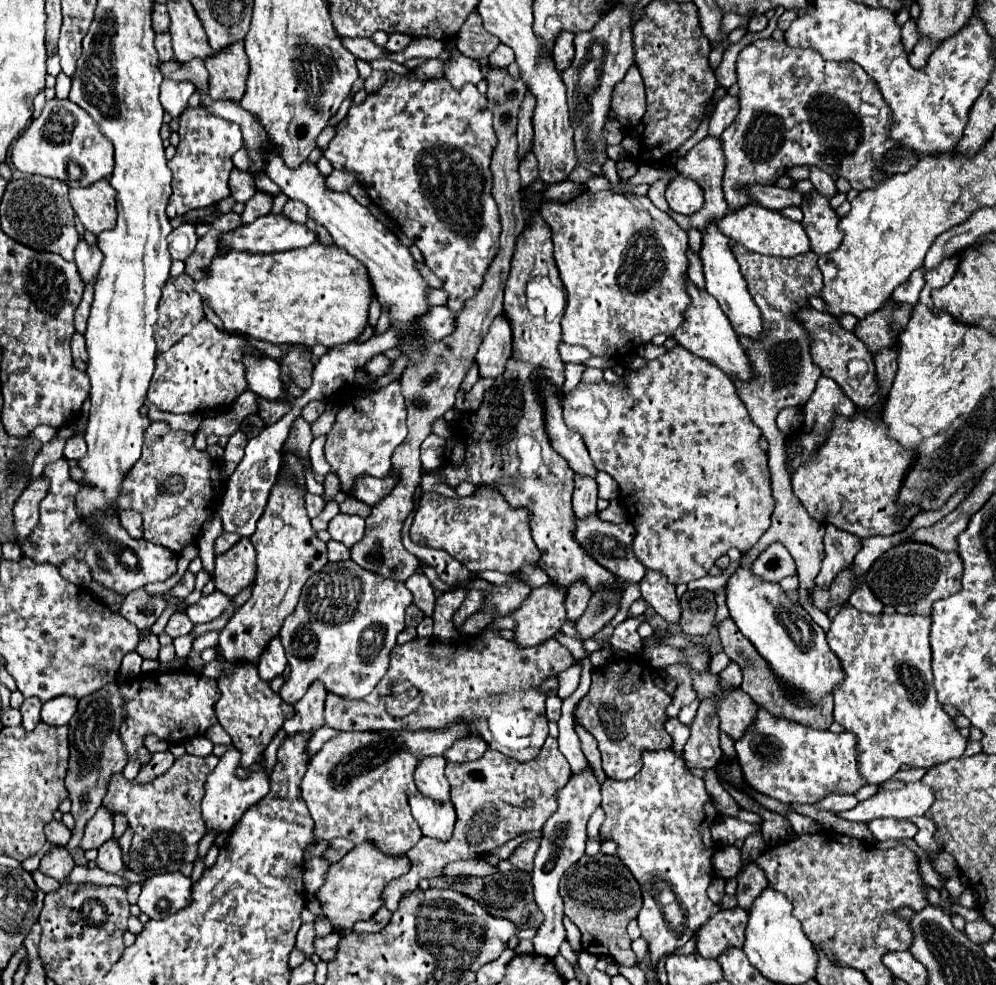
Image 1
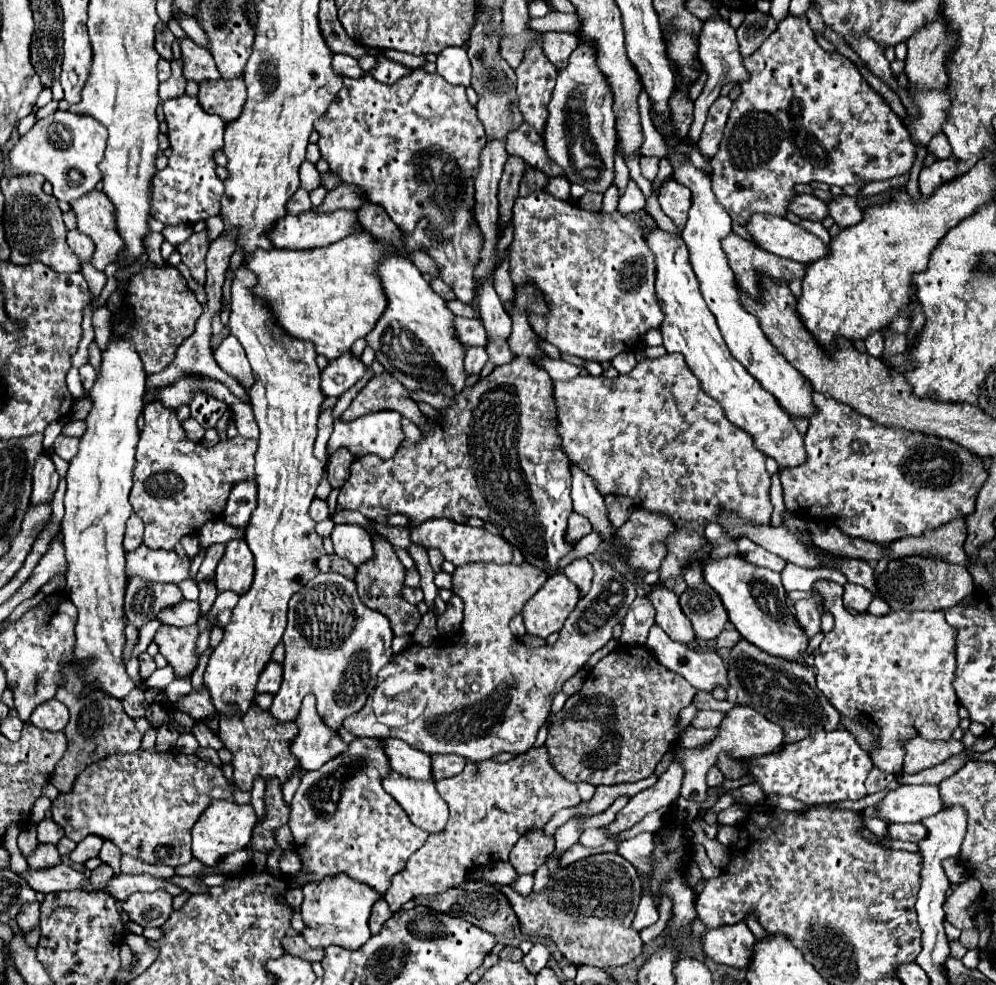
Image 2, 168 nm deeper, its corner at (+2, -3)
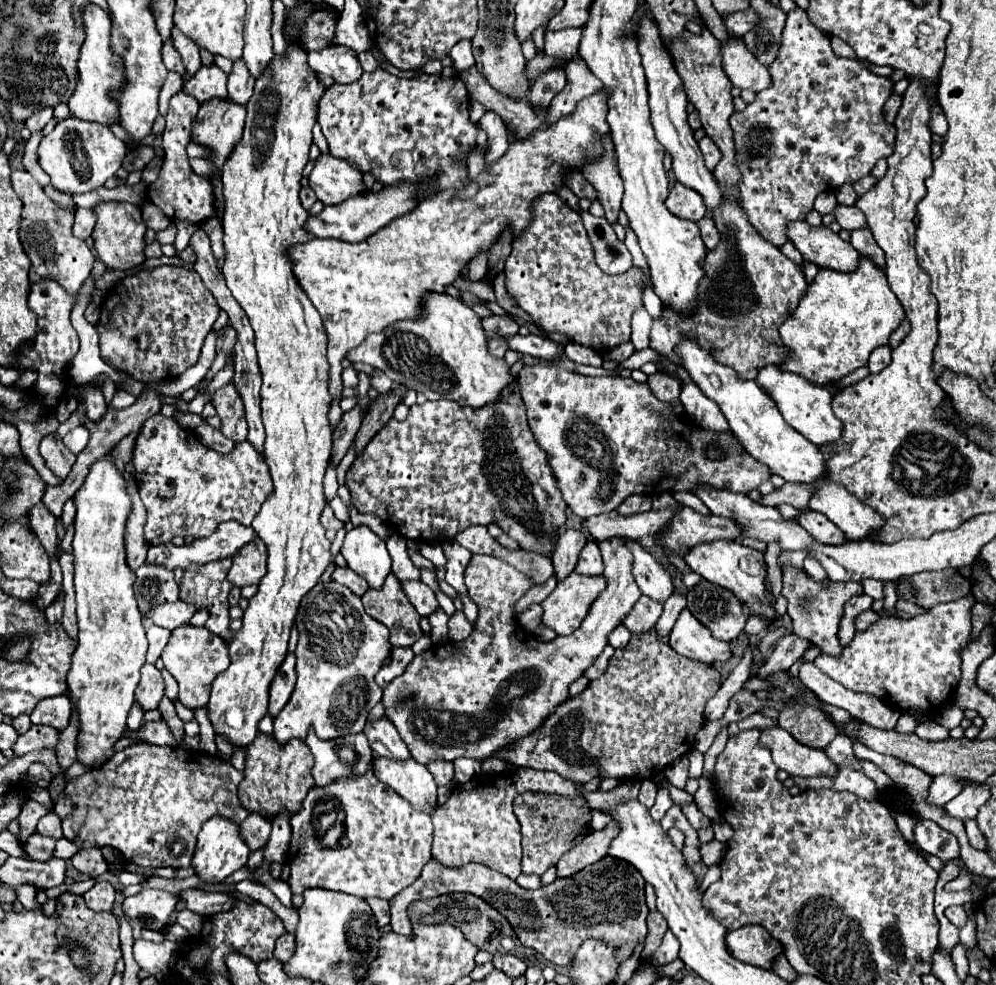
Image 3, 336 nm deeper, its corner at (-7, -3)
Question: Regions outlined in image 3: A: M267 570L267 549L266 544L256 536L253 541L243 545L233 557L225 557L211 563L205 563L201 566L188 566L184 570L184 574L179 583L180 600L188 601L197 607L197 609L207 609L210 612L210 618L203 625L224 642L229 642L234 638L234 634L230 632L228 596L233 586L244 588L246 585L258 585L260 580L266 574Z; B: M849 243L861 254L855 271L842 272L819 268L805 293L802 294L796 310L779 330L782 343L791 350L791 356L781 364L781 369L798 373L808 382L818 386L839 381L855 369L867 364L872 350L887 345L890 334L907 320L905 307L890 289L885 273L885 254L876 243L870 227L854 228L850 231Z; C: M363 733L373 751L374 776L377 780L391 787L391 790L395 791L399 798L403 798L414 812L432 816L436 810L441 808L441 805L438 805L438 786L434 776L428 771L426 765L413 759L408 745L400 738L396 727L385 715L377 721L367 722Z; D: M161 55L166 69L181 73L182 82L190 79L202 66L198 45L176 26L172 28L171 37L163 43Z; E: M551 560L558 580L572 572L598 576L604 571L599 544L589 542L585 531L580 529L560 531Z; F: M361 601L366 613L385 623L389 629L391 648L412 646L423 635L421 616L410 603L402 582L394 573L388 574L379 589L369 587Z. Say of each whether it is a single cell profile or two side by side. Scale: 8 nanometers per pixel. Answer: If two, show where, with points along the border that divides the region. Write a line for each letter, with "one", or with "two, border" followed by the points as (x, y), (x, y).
A: two, border (233, 557), (226, 575), (227, 580), (232, 586)
B: two, border (861, 255), (869, 256), (884, 270)
C: two, border (374, 757), (382, 756), (398, 761), (412, 759)
D: two, border (171, 35), (173, 45), (184, 68), (184, 72), (181, 74)
E: two, border (589, 542), (581, 549), (573, 569), (574, 571)
F: one

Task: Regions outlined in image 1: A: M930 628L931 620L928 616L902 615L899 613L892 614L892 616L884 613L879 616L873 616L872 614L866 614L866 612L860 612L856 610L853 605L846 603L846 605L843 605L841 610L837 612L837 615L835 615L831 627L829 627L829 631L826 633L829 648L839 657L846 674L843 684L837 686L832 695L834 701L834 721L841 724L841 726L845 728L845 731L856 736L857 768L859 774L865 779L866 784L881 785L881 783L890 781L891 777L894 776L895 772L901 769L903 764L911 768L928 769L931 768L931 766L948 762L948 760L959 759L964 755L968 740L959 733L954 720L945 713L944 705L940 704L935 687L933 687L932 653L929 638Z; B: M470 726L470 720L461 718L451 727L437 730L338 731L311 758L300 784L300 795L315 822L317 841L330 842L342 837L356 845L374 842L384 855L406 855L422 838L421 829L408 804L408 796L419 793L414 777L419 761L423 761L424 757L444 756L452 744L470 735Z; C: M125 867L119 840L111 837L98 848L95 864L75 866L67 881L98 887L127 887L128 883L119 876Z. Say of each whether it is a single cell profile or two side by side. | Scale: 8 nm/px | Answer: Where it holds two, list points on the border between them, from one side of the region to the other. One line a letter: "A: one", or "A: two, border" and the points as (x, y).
A: one
B: one
C: two, border (95, 863), (105, 871), (114, 872), (118, 875)

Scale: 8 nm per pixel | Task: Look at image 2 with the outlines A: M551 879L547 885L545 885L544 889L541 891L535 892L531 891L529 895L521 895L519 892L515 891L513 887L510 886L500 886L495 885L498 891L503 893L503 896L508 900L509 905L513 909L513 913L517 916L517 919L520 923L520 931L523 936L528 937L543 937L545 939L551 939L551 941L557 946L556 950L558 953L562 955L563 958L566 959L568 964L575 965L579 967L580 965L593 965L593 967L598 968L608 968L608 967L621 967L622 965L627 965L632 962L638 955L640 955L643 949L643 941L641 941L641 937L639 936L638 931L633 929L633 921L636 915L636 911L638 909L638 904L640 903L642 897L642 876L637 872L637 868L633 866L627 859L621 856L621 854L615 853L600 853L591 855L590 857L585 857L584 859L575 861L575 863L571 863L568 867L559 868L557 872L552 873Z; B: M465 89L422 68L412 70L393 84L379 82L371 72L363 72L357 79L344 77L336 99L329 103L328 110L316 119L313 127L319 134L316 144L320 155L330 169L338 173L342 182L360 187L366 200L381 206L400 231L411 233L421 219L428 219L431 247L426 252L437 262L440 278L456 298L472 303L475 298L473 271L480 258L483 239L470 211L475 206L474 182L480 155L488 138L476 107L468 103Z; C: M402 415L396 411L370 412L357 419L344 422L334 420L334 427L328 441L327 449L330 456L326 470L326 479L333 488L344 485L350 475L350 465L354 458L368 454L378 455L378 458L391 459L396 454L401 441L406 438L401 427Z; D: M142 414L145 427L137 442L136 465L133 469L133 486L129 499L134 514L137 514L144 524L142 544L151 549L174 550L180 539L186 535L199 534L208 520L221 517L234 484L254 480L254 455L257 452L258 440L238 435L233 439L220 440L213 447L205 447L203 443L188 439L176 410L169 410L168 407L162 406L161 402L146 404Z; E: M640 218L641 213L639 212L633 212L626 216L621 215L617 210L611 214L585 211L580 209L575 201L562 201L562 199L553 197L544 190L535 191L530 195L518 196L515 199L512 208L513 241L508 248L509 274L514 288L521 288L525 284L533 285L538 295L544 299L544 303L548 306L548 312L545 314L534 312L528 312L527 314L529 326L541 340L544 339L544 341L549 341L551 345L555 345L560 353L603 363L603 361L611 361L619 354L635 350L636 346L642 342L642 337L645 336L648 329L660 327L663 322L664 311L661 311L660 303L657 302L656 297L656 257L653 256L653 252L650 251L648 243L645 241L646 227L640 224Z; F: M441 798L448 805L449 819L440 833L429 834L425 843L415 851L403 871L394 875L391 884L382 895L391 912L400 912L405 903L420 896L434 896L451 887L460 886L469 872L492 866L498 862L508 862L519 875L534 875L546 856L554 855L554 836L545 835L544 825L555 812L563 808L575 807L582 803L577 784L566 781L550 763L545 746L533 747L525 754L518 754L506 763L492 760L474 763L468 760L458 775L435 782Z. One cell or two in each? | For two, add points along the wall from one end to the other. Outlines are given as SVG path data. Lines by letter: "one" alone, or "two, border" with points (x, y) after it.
A: one
B: one
C: two, border (329, 455), (340, 448), (345, 448), (354, 457)
D: one
E: one
F: two, border (542, 828), (534, 827), (527, 830), (510, 849), (508, 861)

